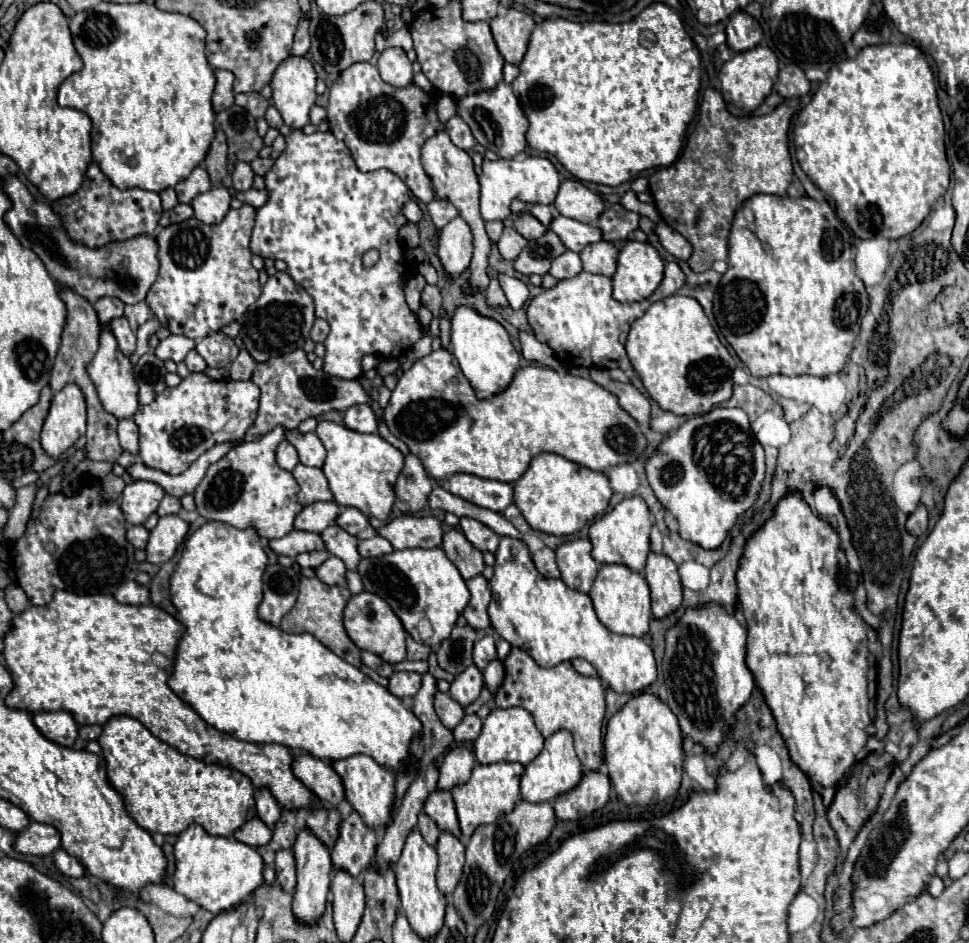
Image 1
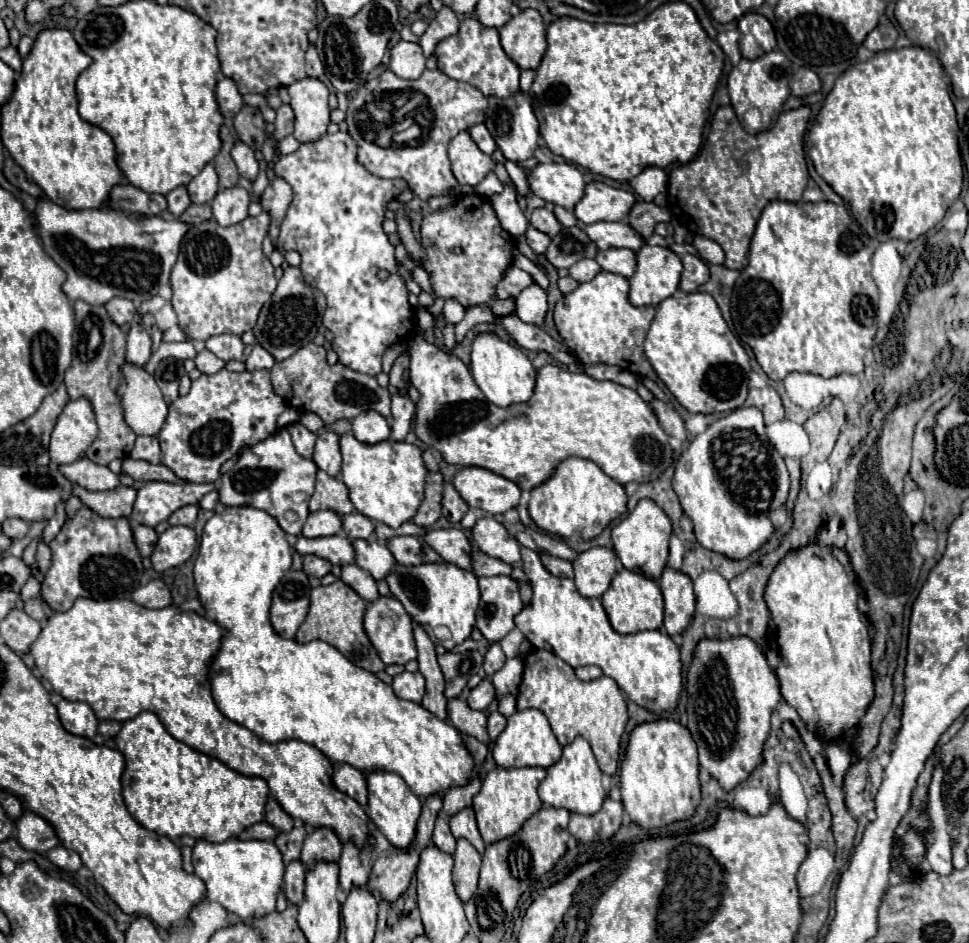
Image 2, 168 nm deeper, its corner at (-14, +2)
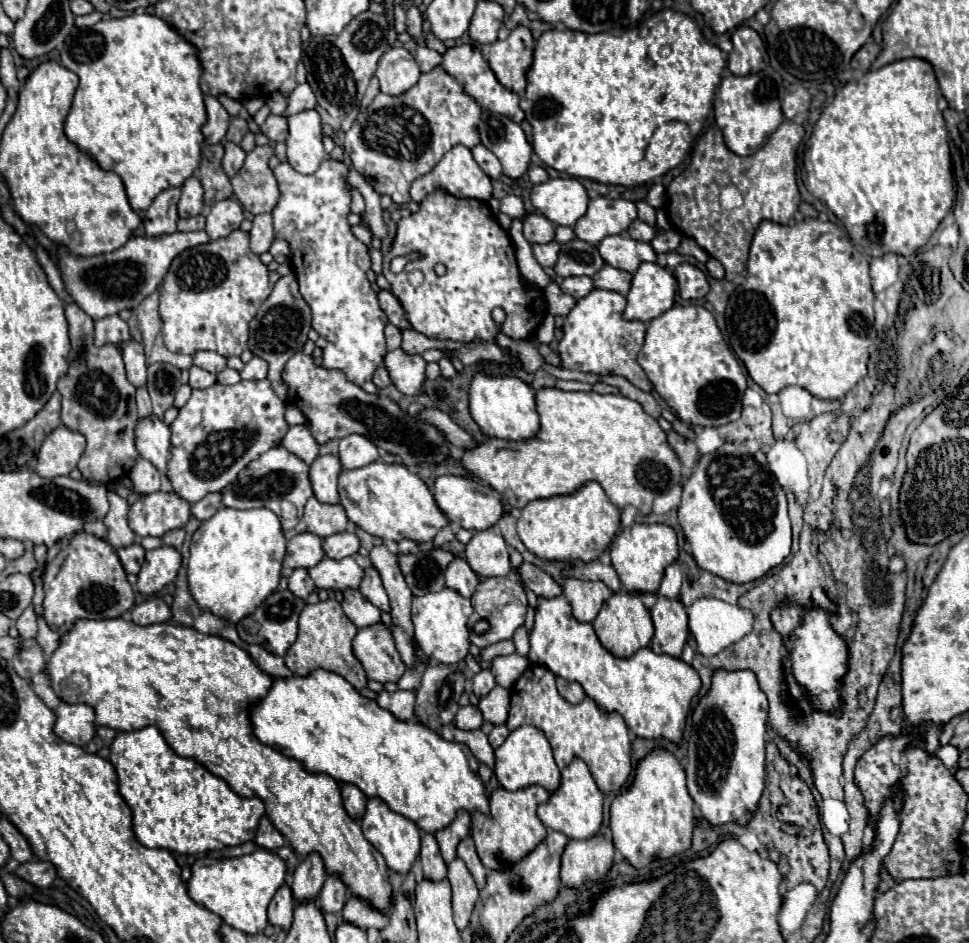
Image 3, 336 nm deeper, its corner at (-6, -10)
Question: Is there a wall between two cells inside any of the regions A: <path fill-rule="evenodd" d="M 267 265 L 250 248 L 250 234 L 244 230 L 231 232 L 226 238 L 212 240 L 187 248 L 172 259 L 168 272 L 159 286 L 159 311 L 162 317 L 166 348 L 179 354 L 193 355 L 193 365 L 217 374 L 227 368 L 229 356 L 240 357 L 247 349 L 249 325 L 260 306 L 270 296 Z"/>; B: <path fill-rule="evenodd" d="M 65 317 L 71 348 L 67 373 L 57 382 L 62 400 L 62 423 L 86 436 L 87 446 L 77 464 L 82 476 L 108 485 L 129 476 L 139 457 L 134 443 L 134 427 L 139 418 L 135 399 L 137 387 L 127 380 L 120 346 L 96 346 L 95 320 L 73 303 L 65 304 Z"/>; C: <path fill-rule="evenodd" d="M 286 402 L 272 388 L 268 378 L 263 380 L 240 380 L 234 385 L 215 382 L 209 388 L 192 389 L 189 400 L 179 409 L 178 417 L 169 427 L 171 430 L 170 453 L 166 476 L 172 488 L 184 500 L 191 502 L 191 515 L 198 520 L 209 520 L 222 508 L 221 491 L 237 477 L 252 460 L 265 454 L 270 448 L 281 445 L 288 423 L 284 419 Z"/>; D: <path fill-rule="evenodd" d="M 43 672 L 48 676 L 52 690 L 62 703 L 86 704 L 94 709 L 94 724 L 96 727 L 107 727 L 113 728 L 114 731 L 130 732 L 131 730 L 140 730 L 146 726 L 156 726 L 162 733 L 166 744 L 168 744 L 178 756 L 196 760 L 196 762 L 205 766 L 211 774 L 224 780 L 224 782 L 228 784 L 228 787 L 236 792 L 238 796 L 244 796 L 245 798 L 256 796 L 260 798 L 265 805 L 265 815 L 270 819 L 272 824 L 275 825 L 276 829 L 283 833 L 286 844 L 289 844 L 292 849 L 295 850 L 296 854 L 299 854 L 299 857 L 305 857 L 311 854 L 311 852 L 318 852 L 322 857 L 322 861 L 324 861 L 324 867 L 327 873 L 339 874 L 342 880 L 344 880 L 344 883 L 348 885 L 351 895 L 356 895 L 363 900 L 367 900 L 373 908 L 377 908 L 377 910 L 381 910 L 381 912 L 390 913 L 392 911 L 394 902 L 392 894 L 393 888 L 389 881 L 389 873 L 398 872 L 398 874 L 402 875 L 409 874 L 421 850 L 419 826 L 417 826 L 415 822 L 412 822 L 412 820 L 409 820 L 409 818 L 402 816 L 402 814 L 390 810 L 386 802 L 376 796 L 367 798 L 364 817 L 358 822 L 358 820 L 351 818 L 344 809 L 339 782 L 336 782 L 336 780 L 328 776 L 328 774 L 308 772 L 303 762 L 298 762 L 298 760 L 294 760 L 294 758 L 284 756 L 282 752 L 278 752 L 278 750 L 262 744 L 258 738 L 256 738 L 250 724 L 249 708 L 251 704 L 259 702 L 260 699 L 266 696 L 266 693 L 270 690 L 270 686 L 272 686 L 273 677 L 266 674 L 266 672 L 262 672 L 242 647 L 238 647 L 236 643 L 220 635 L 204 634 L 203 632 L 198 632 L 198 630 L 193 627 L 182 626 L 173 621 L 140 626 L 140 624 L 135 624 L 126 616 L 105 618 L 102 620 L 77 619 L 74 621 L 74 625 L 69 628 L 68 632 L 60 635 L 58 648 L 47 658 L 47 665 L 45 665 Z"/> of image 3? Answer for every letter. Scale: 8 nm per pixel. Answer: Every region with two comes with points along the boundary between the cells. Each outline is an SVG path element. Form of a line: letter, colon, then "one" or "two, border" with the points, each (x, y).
A: two, border (192, 354), (198, 350), (213, 350), (226, 357)
B: one
C: two, border (220, 493), (207, 493), (191, 504)
D: two, border (359, 821), (363, 835), (383, 857), (385, 865), (390, 871)

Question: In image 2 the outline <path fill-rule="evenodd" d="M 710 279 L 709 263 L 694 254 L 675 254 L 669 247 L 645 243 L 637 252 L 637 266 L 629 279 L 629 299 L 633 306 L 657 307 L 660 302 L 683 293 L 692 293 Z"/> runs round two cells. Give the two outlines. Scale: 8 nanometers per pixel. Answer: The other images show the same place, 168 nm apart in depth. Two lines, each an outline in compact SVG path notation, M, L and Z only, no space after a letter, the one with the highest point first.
M645 243L637 252L636 270L629 279L630 303L657 307L666 298L679 294L682 271L681 255L669 247Z
M686 253L681 255L681 262L683 271L679 284L680 294L695 292L710 279L709 263L702 257Z

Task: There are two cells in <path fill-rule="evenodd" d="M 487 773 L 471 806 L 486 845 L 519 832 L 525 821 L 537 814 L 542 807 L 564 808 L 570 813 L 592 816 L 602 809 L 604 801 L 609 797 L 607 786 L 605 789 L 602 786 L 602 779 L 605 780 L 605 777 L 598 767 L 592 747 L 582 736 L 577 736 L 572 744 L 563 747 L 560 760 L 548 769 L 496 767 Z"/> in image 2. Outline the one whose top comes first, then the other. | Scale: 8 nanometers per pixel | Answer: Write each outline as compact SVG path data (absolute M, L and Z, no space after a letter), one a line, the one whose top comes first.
M577 736L572 744L562 749L560 760L548 767L544 781L538 787L537 793L543 807L564 808L570 813L592 816L602 809L604 801L609 797L608 788L602 786L605 777L598 767L592 747L585 738Z
M542 767L500 768L487 772L481 781L481 788L473 799L473 808L478 830L486 845L504 840L507 836L519 832L525 821L543 807L538 796L539 785L547 775Z

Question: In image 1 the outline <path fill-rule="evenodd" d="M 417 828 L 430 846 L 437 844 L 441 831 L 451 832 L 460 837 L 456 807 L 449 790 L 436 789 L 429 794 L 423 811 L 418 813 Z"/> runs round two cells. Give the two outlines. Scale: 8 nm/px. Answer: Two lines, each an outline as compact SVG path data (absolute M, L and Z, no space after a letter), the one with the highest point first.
M436 789L431 792L423 806L423 812L436 822L440 831L451 832L454 836L460 837L461 830L456 807L449 790Z
M420 811L418 813L417 828L422 833L422 837L426 840L426 843L430 846L437 844L441 831L438 828L436 822L426 814L426 812Z

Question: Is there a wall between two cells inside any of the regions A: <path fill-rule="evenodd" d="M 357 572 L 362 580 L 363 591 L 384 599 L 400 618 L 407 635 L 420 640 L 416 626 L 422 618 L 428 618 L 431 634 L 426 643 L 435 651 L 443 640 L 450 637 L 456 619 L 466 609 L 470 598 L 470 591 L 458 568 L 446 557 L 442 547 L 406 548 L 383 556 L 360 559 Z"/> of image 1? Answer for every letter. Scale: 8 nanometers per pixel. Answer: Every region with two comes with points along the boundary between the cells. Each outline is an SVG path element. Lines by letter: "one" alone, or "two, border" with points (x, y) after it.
A: one

